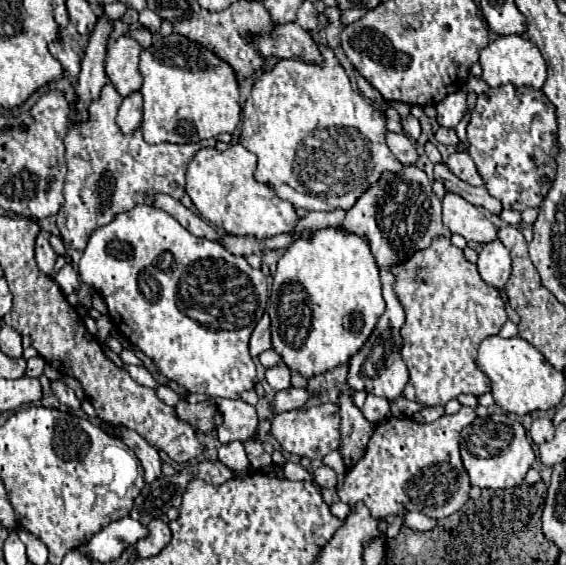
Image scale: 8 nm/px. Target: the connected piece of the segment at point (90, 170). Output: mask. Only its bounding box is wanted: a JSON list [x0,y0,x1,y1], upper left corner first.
[57,83,215,249]

